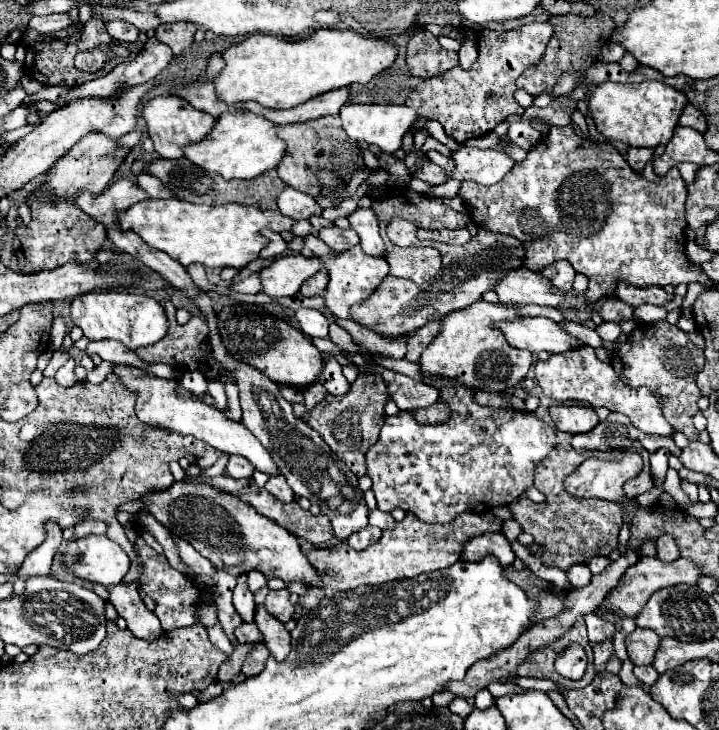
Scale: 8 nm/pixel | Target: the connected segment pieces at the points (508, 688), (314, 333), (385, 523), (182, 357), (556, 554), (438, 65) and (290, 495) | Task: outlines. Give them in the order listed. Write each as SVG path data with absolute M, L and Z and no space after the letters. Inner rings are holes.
M492 682L492 684L488 686L488 690L490 690L492 696L502 696L502 694L512 694L512 692L525 692L520 686L508 684L508 682L506 682L506 684L502 684L502 682Z
M300 308L300 310L296 310L294 318L296 318L298 328L302 330L304 336L308 336L308 338L328 338L328 320L324 318L322 312Z
M378 508L370 510L368 518L370 518L370 524L376 526L376 528L380 528L380 530L392 530L394 528L394 518L388 512L382 512Z
M166 302L164 304L164 310L166 310L166 316L168 316L168 334L164 336L162 342L158 344L152 344L150 348L138 348L136 354L146 360L146 362L166 362L170 366L174 364L180 364L180 368L188 368L188 370L200 370L206 378L210 380L218 380L218 374L220 374L220 382L234 382L234 378L218 364L218 360L212 356L212 350L210 350L210 344L206 340L206 334L208 334L208 326L206 322L200 318L200 316L192 316L184 326L180 326L174 318L174 304L172 302Z
M558 444L536 468L536 486L546 496L546 502L534 504L530 500L514 500L508 508L512 512L512 518L522 526L522 532L528 532L534 536L534 540L542 546L542 564L552 568L568 570L574 564L588 564L594 556L610 556L618 548L618 532L622 526L622 504L610 504L606 500L598 498L586 498L578 500L578 496L570 496L566 492L564 480L574 472L574 456L580 456L570 444Z
M424 28L410 38L406 62L414 76L426 78L442 74L448 68L454 68L458 64L458 52L444 50L438 44L438 38Z
M284 476L270 478L264 488L266 488L270 494L274 494L278 500L282 500L282 502L292 502L292 500L294 500L294 492L292 492L292 488L286 484L286 478L284 478Z

